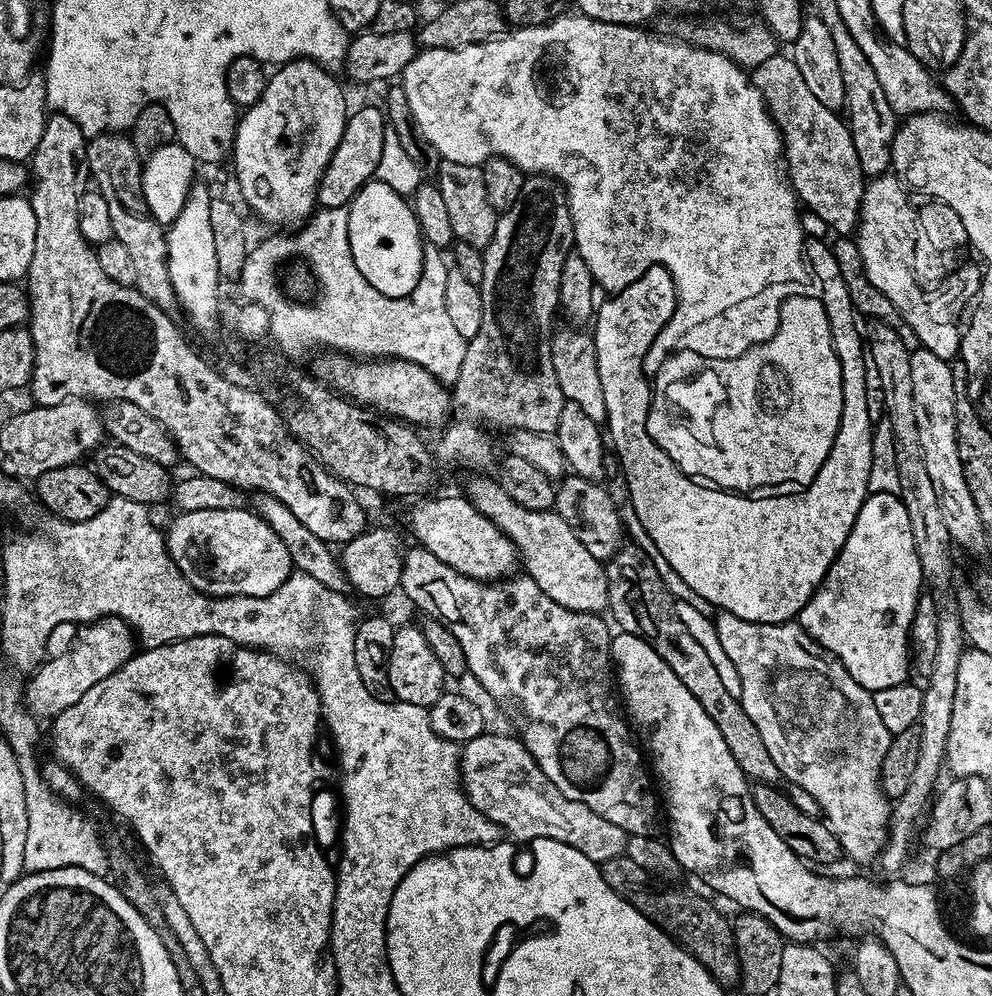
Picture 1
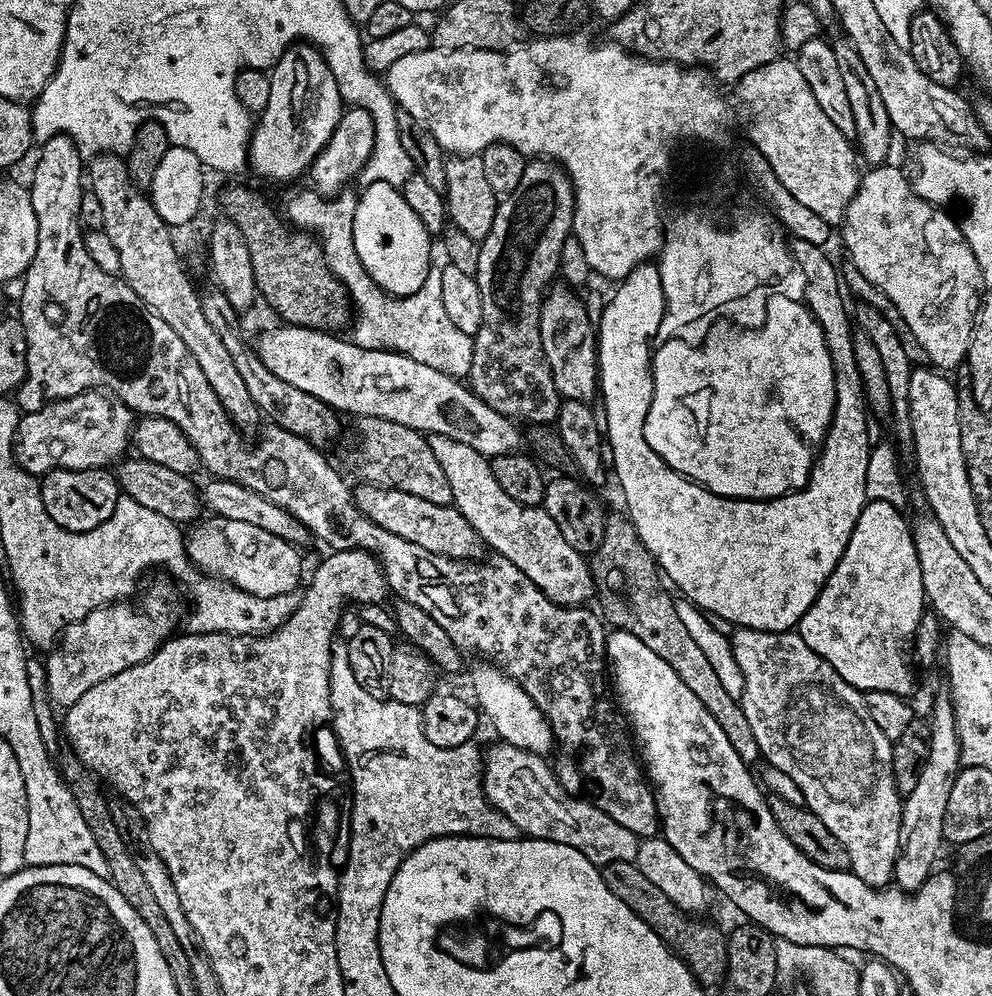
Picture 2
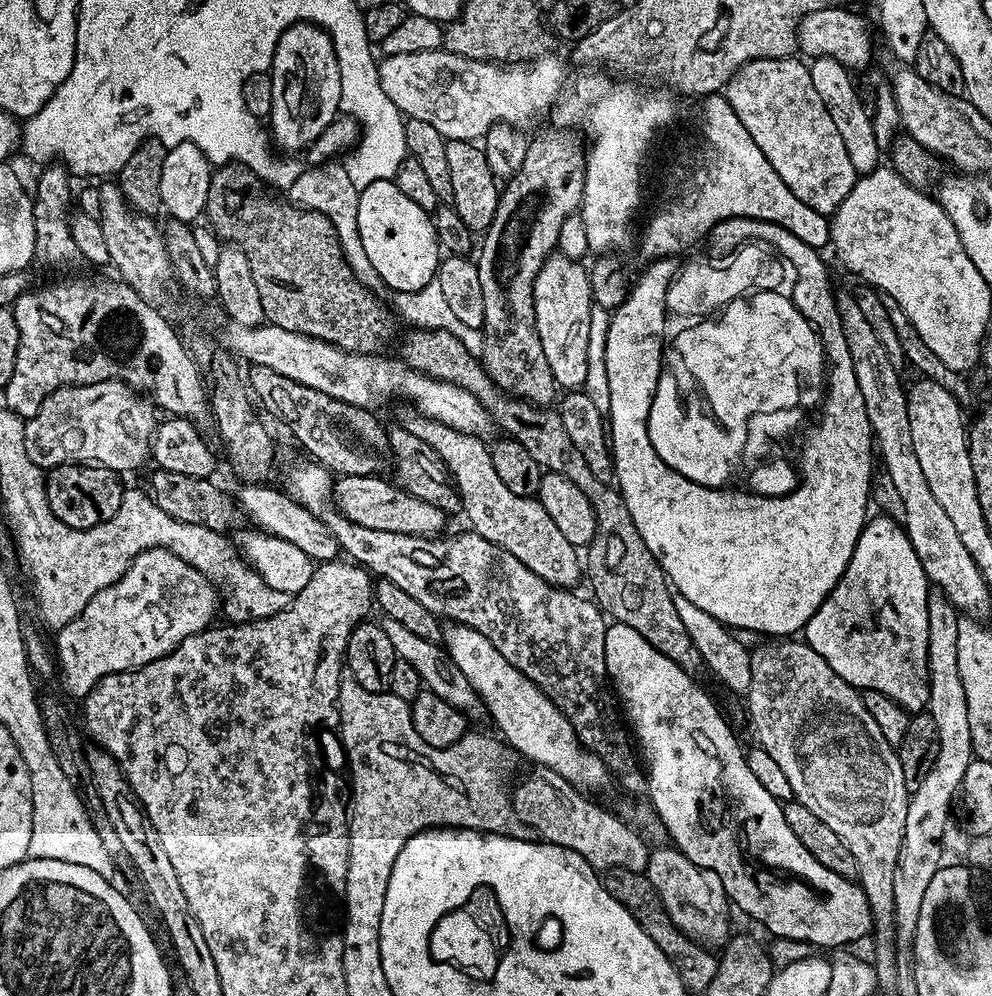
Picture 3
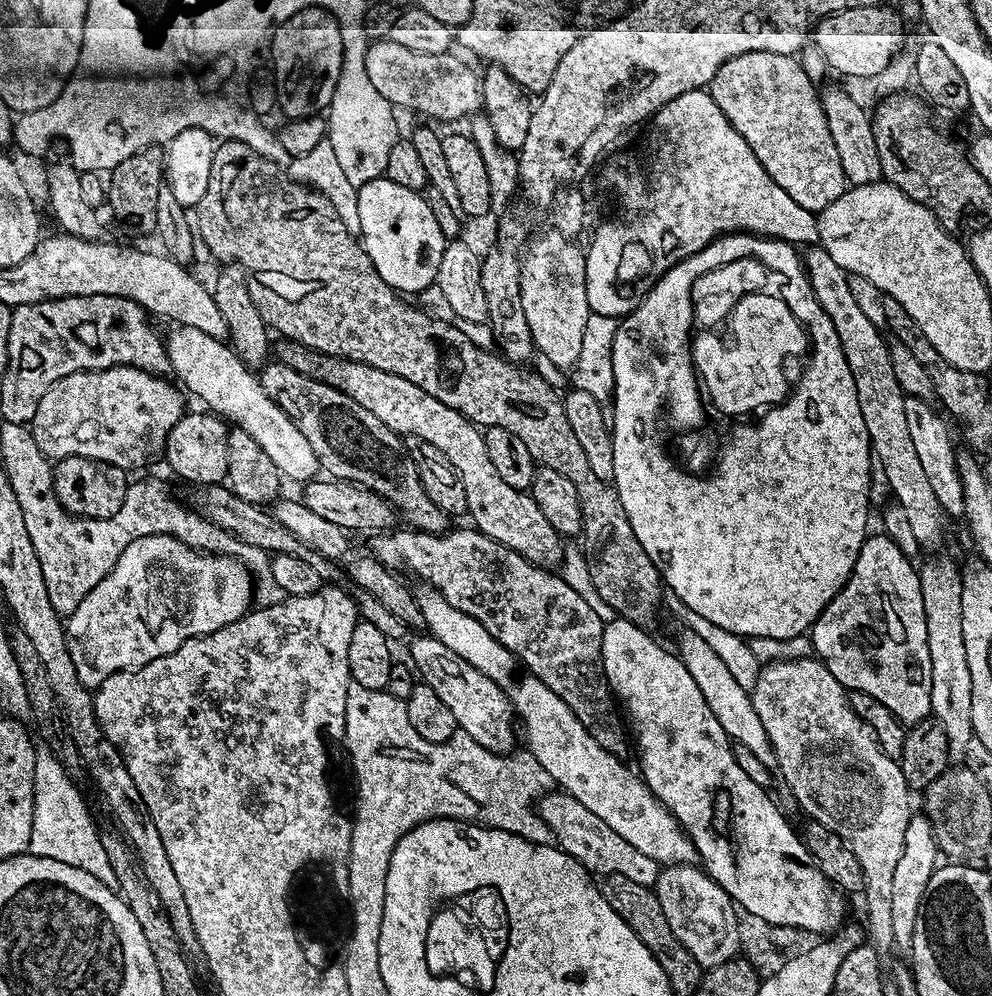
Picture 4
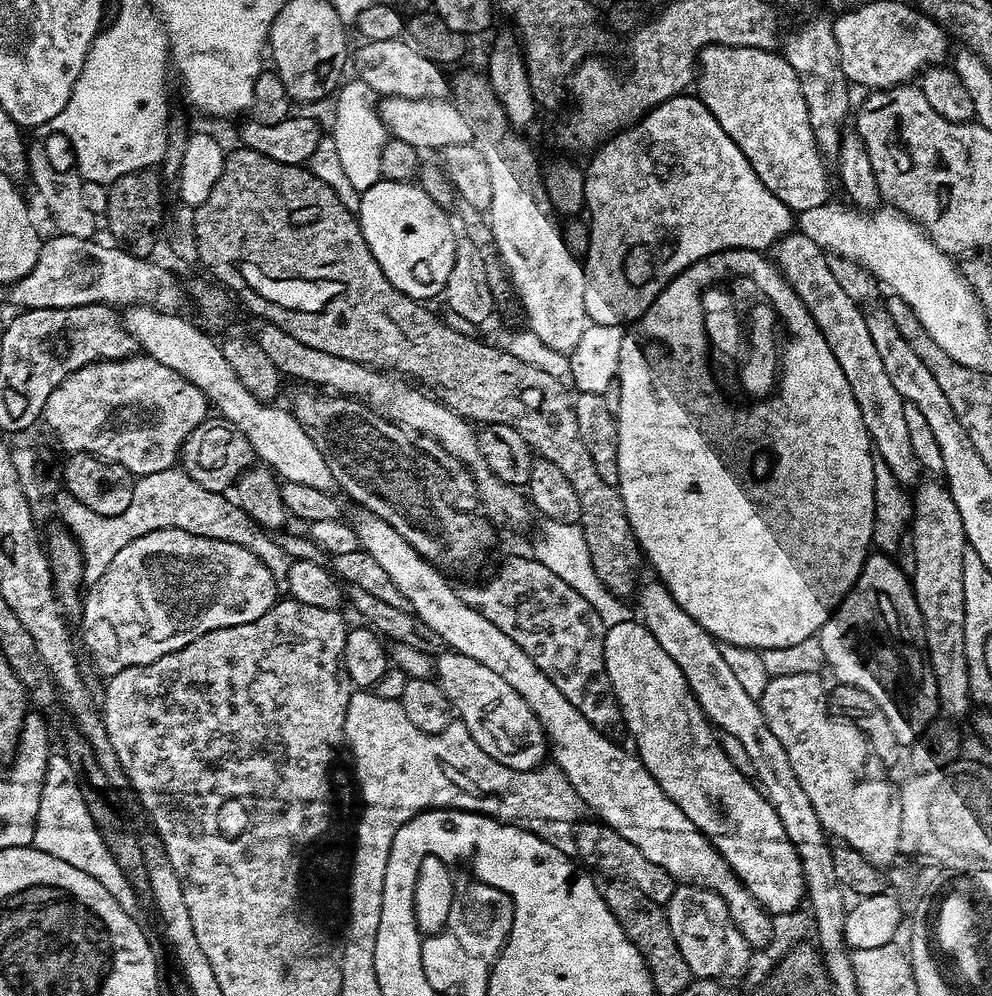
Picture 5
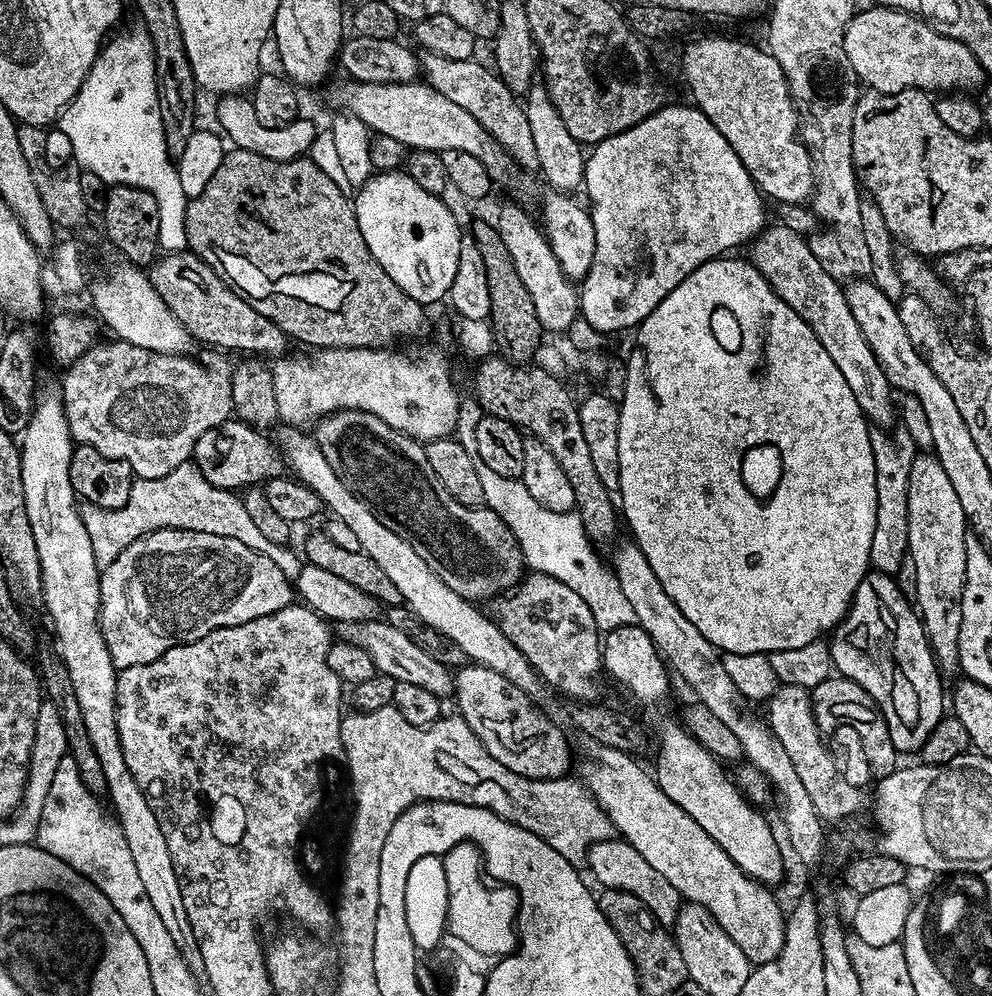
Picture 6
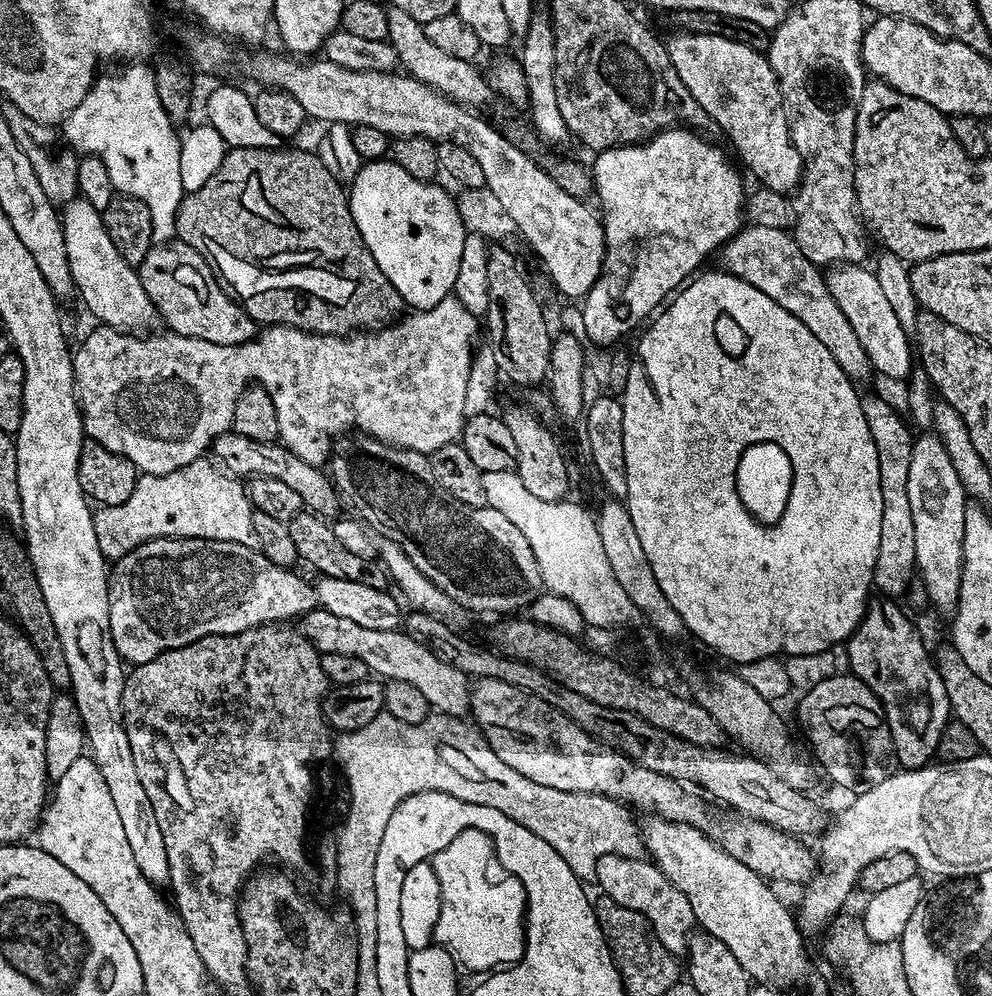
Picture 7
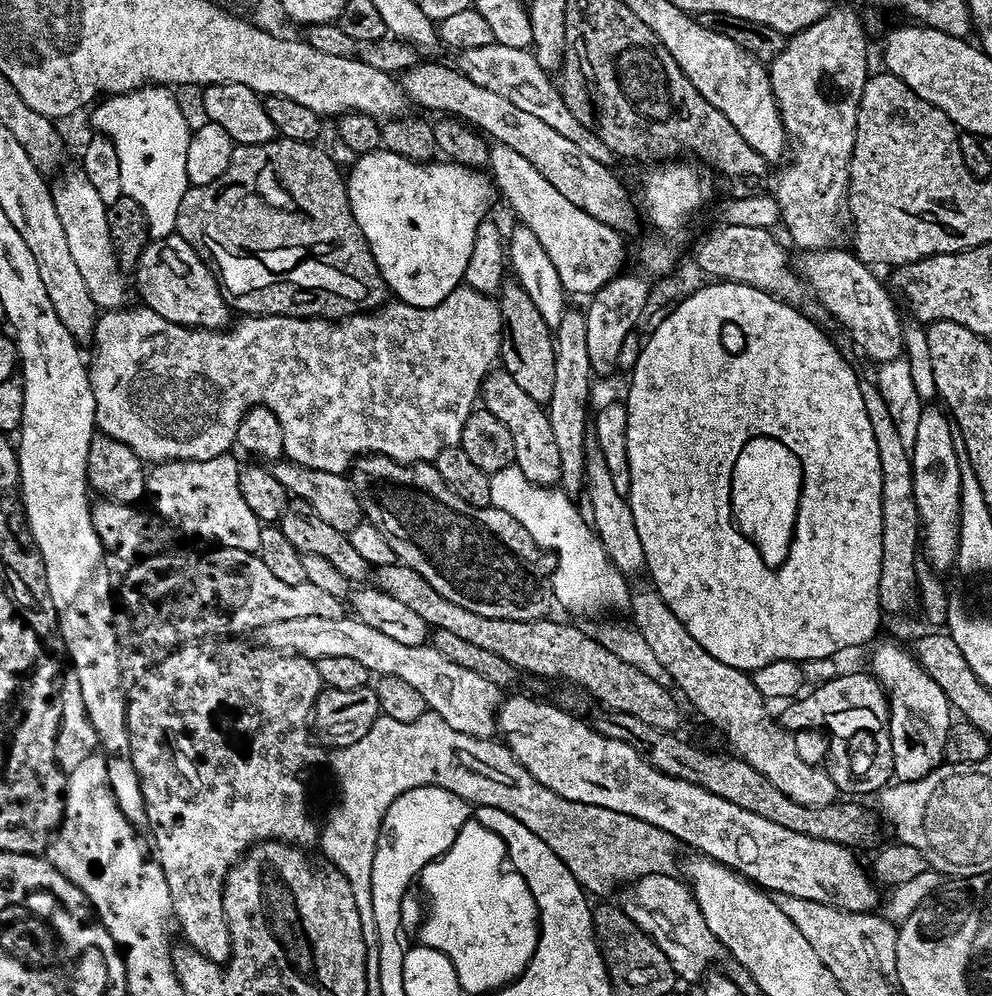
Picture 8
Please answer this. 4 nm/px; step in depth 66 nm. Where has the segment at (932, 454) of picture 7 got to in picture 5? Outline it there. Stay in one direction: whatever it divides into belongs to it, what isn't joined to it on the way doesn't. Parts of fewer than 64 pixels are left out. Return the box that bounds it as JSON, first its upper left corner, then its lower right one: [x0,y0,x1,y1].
[910,479,974,718]

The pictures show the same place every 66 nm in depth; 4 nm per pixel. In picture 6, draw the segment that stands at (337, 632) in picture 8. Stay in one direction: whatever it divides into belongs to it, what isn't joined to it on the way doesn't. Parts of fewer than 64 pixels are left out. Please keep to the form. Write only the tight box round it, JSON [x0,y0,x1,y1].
[338,619,454,698]

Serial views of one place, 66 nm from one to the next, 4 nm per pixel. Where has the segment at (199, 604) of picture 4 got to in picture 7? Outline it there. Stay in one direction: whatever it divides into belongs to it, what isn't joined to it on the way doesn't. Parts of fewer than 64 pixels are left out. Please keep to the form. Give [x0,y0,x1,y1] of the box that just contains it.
[108,536,317,666]

